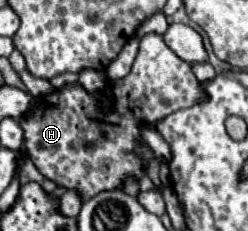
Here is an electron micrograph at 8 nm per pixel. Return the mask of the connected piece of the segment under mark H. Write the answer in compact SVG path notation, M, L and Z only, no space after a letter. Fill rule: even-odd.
M150 33L140 41L140 49L134 59L132 71L122 81L108 83L106 97L112 101L110 111L100 107L100 97L86 93L80 85L66 85L62 91L54 91L50 95L40 97L36 109L28 111L26 115L22 115L18 119L24 129L26 151L28 151L30 159L34 161L34 165L38 167L38 171L62 187L78 189L82 193L84 201L98 195L100 191L122 187L122 181L130 175L140 179L146 171L144 171L142 161L134 155L134 147L136 147L136 143L140 143L138 125L140 123L154 125L156 121L164 119L172 111L178 111L178 109L194 105L196 101L202 101L204 93L202 93L190 65L186 61L178 59L178 55L174 55L174 51L170 51L170 47L166 47L162 35Z

